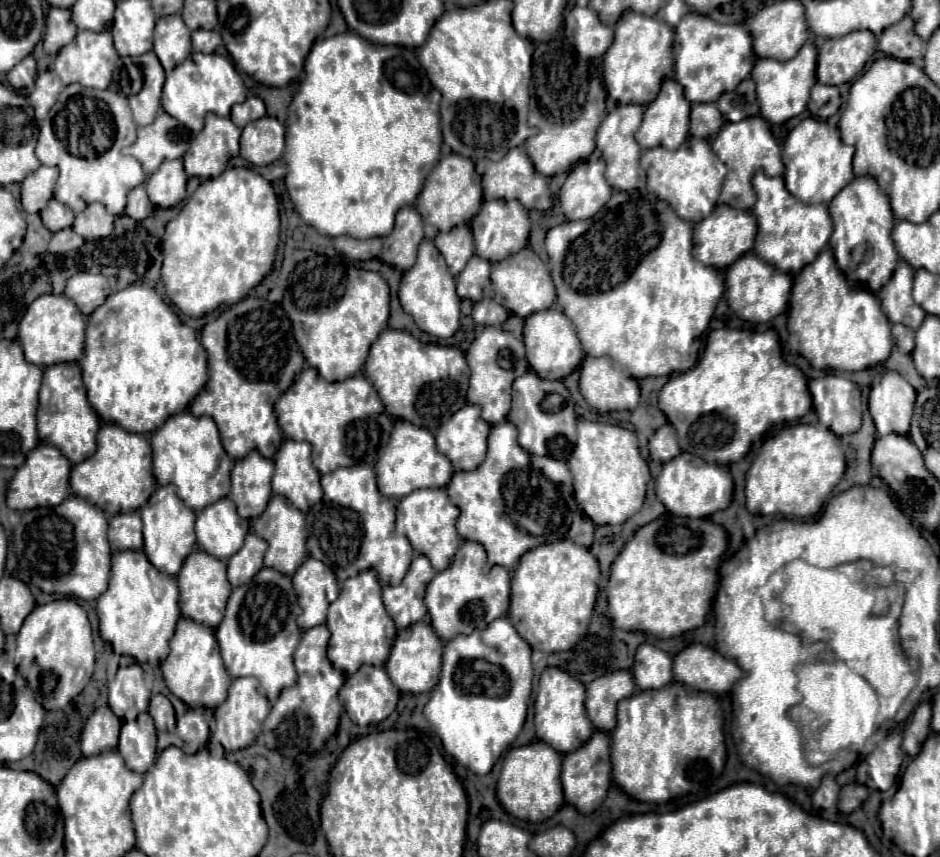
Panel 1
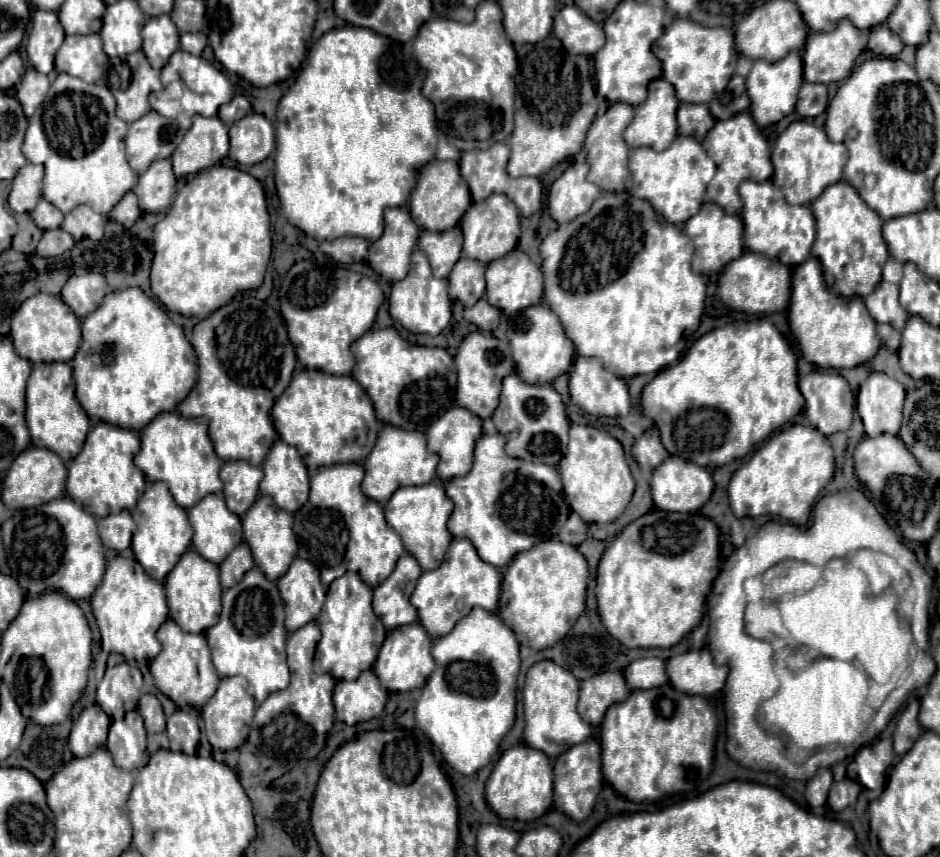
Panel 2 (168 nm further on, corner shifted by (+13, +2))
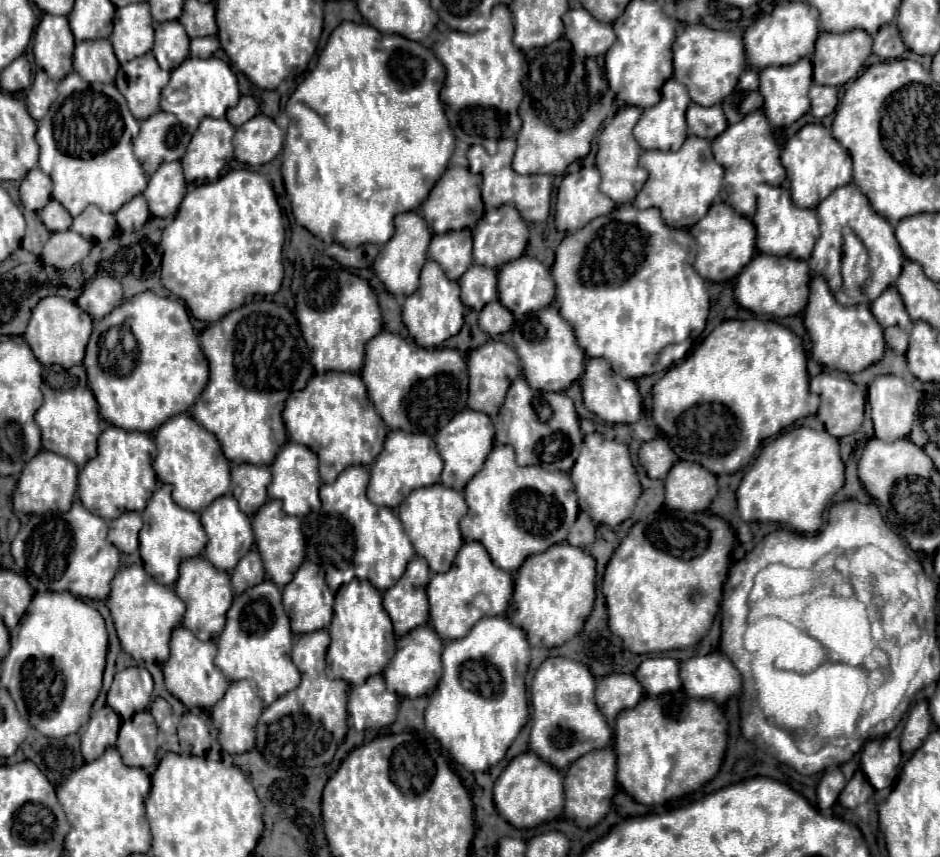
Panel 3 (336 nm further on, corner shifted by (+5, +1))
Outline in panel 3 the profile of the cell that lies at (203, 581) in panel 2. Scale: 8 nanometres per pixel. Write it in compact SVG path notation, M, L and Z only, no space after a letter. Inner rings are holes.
M203 556L189 558L181 564L179 580L175 582L175 592L187 606L185 616L183 616L185 628L189 628L193 634L197 634L197 638L203 642L213 640L215 636L221 634L221 630L225 626L225 614L227 614L231 600L233 600L231 582L225 572L217 570L211 562L205 562Z

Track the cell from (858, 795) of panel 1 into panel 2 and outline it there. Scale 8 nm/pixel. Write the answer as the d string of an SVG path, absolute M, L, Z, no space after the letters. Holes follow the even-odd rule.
M843 779L839 783L833 783L833 787L829 791L827 805L833 811L843 811L845 807L849 807L849 805L853 805L857 801L859 791L861 791L861 785L851 781L851 779Z

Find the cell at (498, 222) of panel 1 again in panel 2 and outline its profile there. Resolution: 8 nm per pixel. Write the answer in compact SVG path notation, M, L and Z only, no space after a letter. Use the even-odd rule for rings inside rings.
M493 195L487 197L481 203L473 203L465 217L461 219L461 231L463 231L463 255L481 263L491 263L493 259L505 257L511 249L515 249L519 239L519 211L505 195Z

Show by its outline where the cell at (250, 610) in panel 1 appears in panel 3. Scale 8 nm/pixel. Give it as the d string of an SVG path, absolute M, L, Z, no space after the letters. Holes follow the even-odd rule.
M265 580L245 594L233 600L233 606L227 614L225 630L217 640L217 666L225 678L233 680L251 680L257 696L269 706L281 694L295 690L301 682L301 672L291 660L293 634L289 630L289 618L281 602L281 590L273 582Z

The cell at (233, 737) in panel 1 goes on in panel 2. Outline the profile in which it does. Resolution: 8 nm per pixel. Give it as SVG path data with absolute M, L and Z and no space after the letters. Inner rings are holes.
M241 675L223 677L221 683L219 683L219 687L217 687L217 693L203 707L201 717L203 717L203 723L205 723L207 739L209 739L209 743L211 743L213 749L231 751L231 749L239 747L241 743L245 743L245 739L249 735L251 721L253 721L253 713L255 713L255 701L247 693L245 685L247 685L247 681Z

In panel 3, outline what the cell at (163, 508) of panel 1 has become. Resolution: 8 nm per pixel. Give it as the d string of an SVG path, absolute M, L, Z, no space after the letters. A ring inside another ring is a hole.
M163 484L153 498L149 500L147 508L143 510L143 530L139 534L139 548L141 548L141 560L145 566L145 572L155 578L155 582L161 582L165 586L173 586L177 582L179 564L187 558L195 558L205 548L205 530L201 526L199 514L185 510L177 506L171 498L171 486Z

